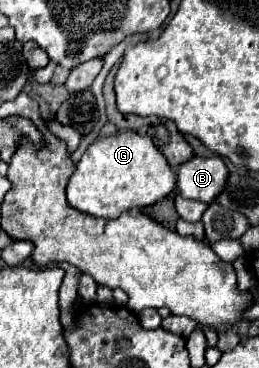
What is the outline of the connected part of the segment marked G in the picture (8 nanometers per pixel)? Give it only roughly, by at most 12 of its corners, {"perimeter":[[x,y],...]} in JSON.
{"perimeter":[[149,136],[97,138],[67,184],[67,202],[117,218],[175,188]]}

